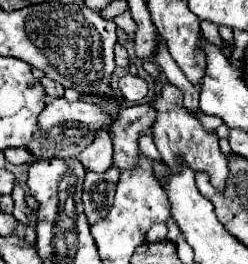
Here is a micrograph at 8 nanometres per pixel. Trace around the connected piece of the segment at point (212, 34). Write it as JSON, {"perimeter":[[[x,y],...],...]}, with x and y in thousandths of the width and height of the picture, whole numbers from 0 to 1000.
{"perimeter":[[[815,80],[815,140],[823,148],[839,148],[855,170],[871,170],[879,186],[895,186],[903,193],[903,163],[895,163],[895,148],[887,148],[887,125],[879,125],[879,102],[871,95],[855,95],[847,80]]]}

